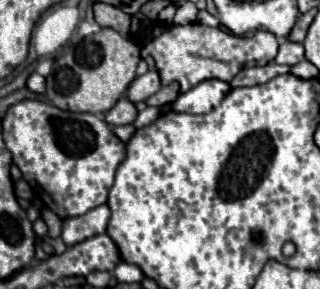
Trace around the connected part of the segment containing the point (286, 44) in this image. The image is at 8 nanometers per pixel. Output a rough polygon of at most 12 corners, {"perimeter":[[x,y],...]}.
{"perimeter":[[284,40],[276,64],[294,66],[304,60],[302,44]]}

